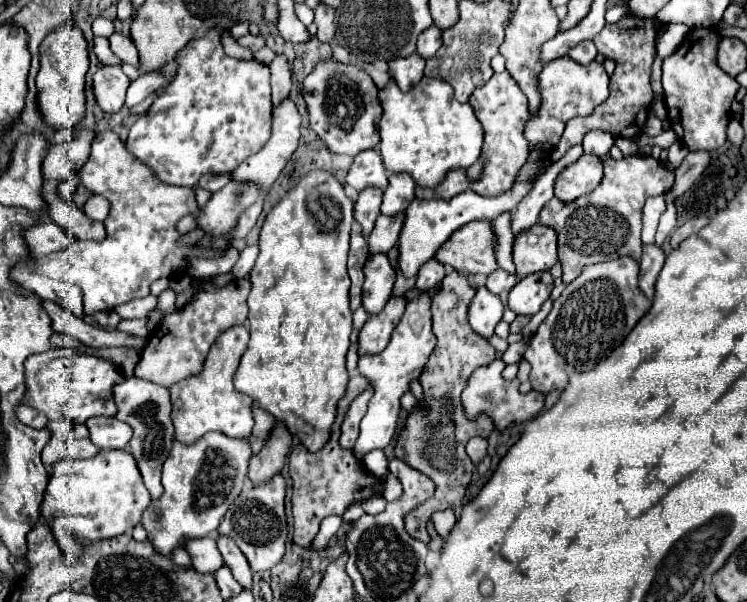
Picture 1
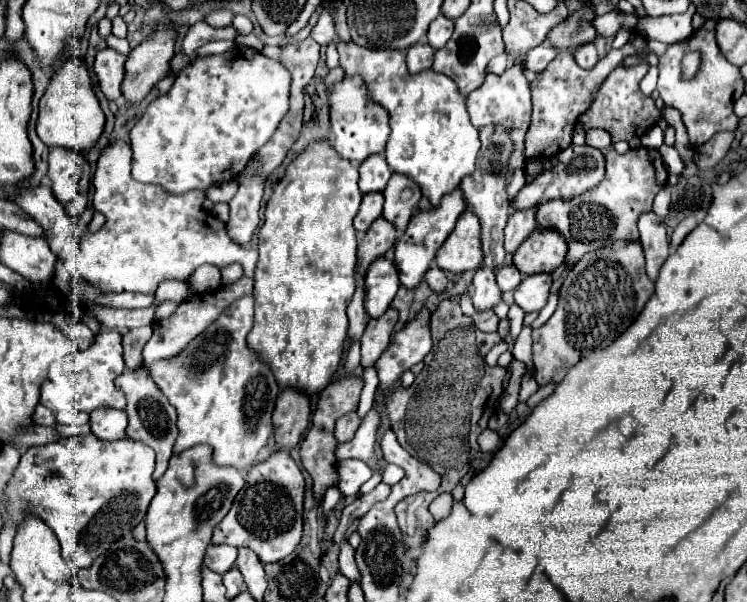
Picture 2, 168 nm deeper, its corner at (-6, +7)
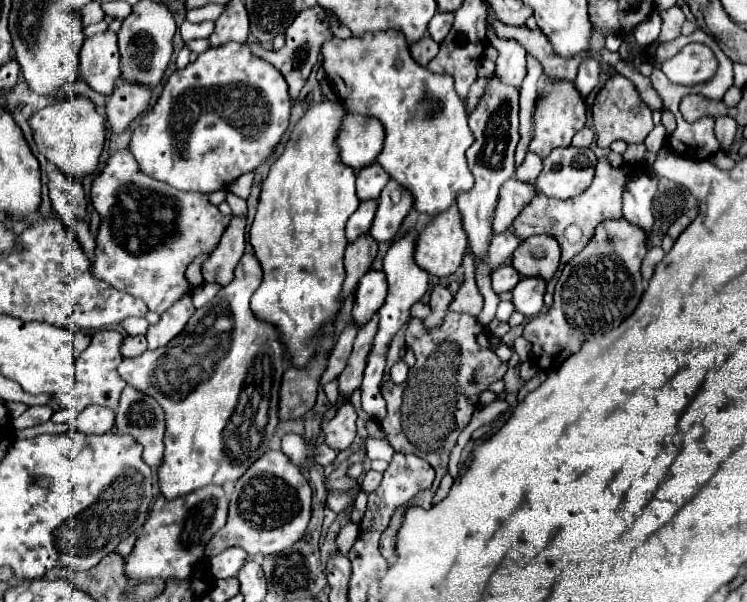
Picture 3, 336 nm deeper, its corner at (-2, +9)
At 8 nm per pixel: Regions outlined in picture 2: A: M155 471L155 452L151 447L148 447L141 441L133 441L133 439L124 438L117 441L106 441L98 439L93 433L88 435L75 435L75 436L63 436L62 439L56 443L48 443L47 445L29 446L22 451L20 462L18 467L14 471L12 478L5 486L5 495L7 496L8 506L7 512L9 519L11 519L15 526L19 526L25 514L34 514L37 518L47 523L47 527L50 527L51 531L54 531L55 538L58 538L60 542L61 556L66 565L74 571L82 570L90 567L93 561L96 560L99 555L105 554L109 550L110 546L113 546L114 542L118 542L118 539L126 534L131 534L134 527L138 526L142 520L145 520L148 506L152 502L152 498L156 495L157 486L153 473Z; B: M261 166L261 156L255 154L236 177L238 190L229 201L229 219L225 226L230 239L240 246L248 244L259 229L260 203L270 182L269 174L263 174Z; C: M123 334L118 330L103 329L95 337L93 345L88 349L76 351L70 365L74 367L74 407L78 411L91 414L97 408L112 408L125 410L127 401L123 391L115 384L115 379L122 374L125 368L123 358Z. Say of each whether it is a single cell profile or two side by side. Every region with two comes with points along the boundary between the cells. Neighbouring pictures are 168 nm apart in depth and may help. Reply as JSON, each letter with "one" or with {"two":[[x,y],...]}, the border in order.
{"A":"one","B":"one","C":"one"}

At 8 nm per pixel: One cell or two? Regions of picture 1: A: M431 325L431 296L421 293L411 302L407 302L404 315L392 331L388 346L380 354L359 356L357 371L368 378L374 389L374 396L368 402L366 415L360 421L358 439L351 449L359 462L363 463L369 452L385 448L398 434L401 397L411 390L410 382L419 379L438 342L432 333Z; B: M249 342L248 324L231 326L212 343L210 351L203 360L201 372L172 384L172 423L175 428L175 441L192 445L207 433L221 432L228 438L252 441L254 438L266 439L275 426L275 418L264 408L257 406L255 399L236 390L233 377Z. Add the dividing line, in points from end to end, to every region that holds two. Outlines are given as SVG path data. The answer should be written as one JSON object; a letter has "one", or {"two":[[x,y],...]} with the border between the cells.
{"A":"one","B":{"two":[[256,405],[252,409],[254,421],[252,435],[254,437]]}}

